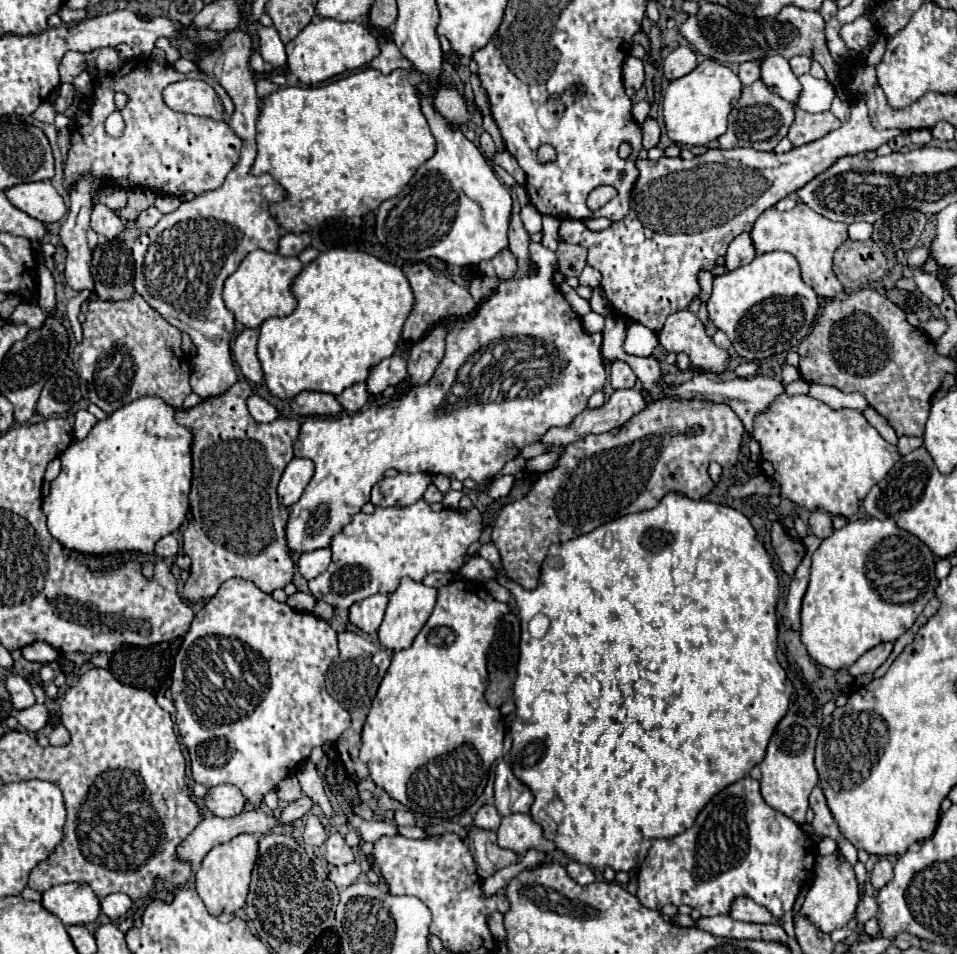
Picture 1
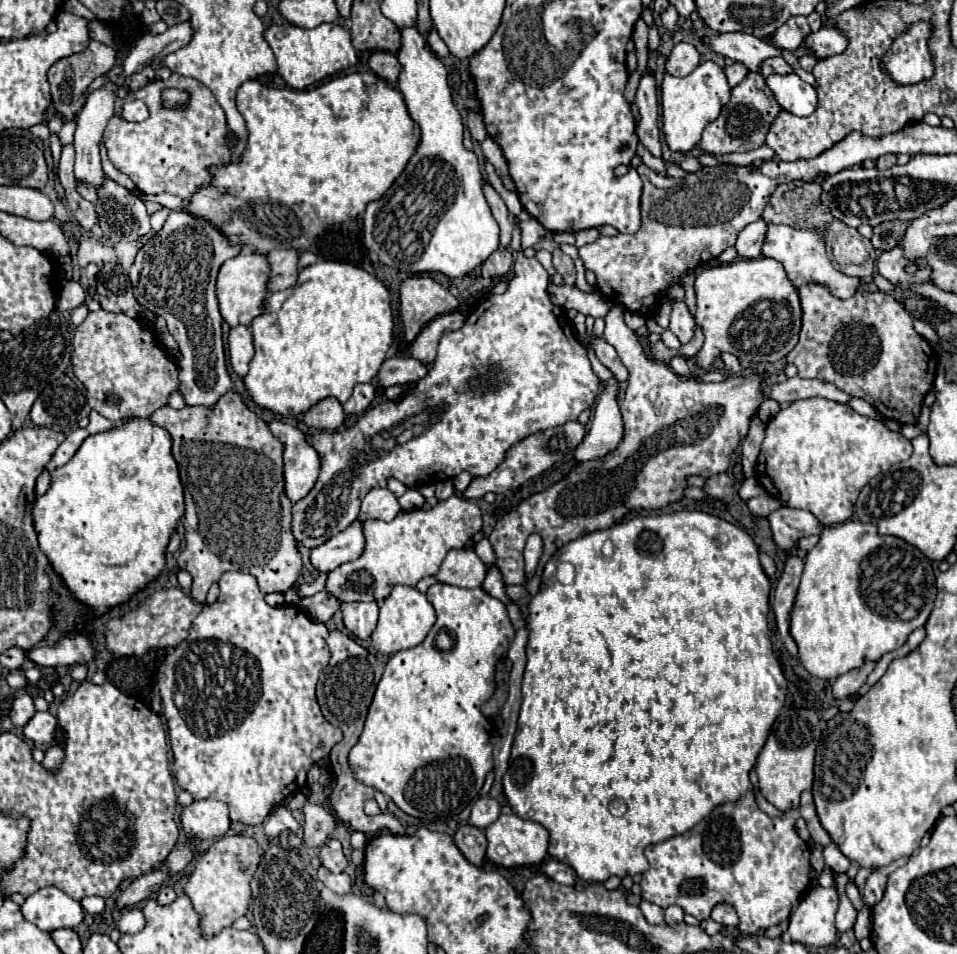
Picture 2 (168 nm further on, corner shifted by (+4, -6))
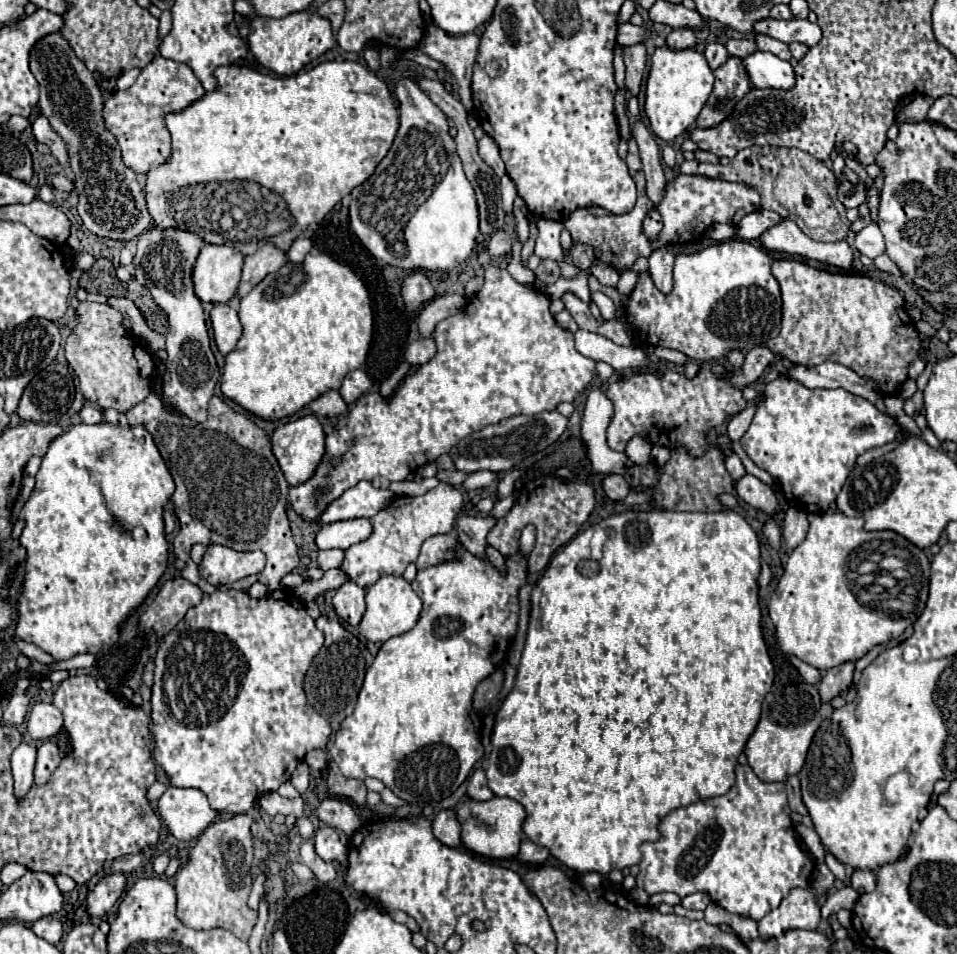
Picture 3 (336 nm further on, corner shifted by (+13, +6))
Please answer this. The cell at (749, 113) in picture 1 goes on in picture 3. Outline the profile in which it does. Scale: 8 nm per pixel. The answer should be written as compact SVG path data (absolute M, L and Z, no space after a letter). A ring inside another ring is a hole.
M728 58L728 62L714 70L714 76L714 90L696 120L696 126L702 128L716 126L724 118L728 118L738 98L744 98L744 94L752 88L740 58Z

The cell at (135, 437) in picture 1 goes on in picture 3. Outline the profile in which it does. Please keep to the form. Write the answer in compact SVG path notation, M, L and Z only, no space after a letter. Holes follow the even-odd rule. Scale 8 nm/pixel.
M76 424L68 432L54 438L54 442L50 444L48 452L42 458L40 470L36 474L36 486L20 512L20 516L24 518L24 530L20 534L20 544L26 548L26 572L24 572L24 578L20 584L20 596L18 596L16 636L30 644L36 644L38 648L48 652L56 660L68 660L68 658L72 658L76 654L84 654L84 652L98 654L98 652L108 650L112 644L116 644L120 638L120 626L124 624L124 620L142 606L142 602L146 600L146 596L152 592L152 588L158 584L158 580L162 578L162 574L166 570L168 542L164 536L163 508L164 504L170 500L172 492L174 492L174 480L170 478L170 472L166 470L166 464L162 462L158 448L154 446L154 440L150 438L150 432L144 426L122 428L122 426L114 426L114 424L94 424L94 426Z

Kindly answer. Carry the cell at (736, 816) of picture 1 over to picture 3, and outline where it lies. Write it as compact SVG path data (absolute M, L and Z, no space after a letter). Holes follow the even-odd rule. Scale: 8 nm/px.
M736 766L736 784L724 794L724 796L718 796L718 798L710 798L710 800L700 800L700 802L694 802L686 808L678 808L674 812L670 812L662 822L660 822L660 840L656 842L644 842L640 846L642 850L642 862L640 862L640 874L636 876L636 886L644 888L648 894L658 894L658 892L674 892L678 894L680 898L682 896L688 896L688 894L694 894L694 892L708 892L712 902L722 906L724 910L728 912L734 912L738 916L744 916L744 918L752 918L752 920L758 920L762 916L766 916L774 906L778 906L778 902L790 894L790 890L794 888L808 888L810 886L810 880L812 880L812 870L814 870L814 862L812 858L802 850L800 842L796 840L796 834L794 834L794 826L792 826L792 820L790 820L790 808L788 808L788 800L786 800L786 788L782 782L762 782L754 770L750 766Z

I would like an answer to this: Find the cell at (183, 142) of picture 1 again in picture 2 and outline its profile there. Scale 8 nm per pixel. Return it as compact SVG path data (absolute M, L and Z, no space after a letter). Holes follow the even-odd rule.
M171 74L169 80L153 80L143 88L129 92L121 102L115 102L115 110L131 100L143 100L149 106L149 118L145 122L125 122L119 118L109 118L103 132L103 142L107 146L111 164L119 172L127 174L143 194L167 192L189 200L199 188L211 182L211 166L225 166L231 162L233 152L227 144L229 128L225 112L217 104L211 90L199 80L179 74ZM165 88L187 90L191 96L189 108L165 110L161 106L161 92Z

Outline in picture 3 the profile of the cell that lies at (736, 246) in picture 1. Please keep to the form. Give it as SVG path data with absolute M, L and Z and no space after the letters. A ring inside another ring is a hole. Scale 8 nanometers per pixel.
M756 210L742 218L736 224L736 234L744 240L754 240L760 238L768 228L780 224L784 218L778 212L768 212L768 210Z

